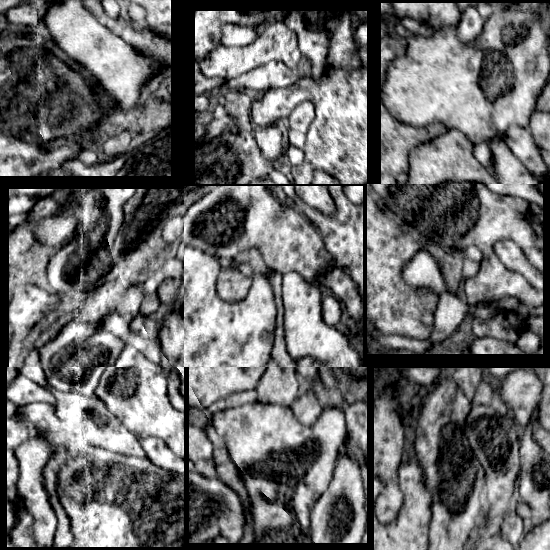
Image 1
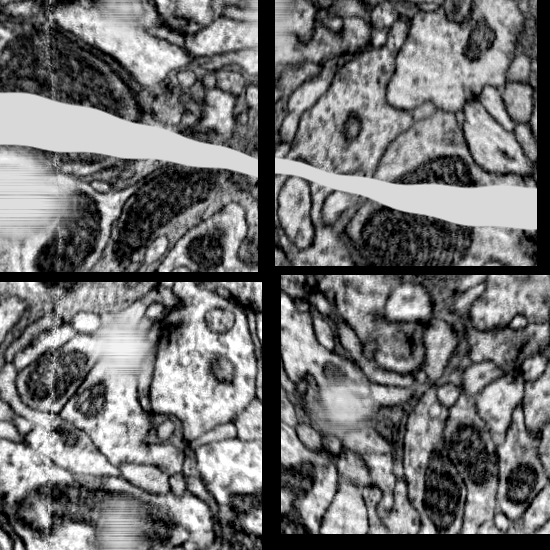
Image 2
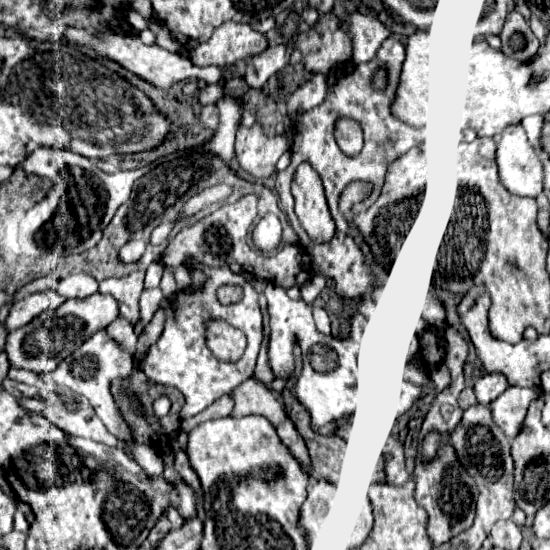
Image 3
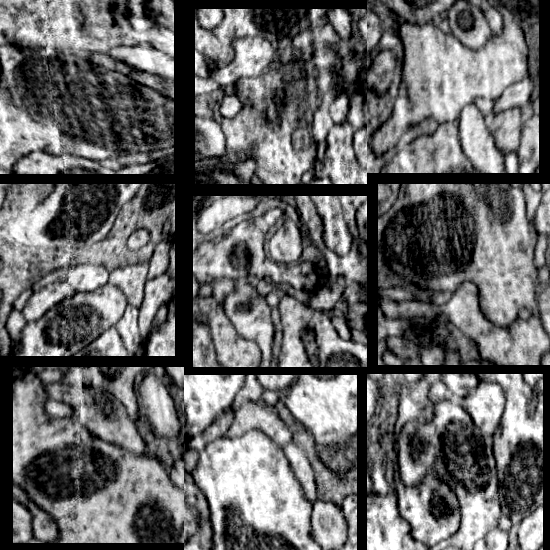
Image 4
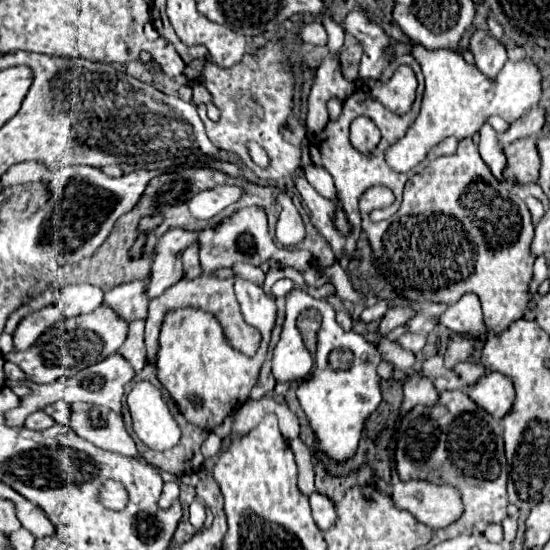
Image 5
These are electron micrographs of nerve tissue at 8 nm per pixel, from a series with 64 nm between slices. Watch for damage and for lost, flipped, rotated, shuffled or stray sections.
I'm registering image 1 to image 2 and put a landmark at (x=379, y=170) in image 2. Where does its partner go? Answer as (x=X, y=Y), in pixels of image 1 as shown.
(x=407, y=176)

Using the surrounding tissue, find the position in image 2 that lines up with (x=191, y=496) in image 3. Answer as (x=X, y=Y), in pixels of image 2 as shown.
(x=203, y=517)

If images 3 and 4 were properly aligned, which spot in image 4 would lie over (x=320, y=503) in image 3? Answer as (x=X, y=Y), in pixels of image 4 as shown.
(x=325, y=519)

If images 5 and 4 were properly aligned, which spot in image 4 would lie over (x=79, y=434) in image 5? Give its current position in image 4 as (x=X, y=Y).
(x=91, y=429)

